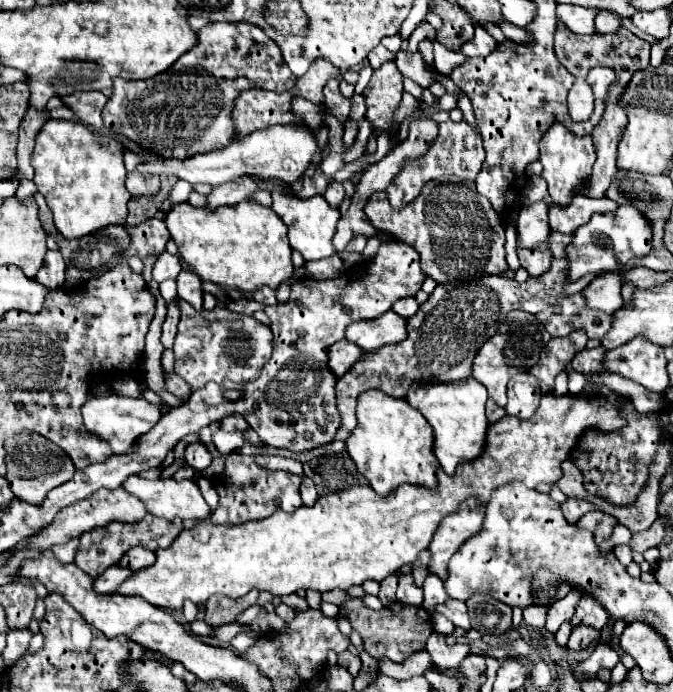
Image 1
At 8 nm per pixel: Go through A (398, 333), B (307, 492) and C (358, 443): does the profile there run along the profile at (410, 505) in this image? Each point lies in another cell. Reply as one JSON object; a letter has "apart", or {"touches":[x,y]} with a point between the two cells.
{"A":"apart","B":{"touches":[313,504]},"C":{"touches":[408,484]}}

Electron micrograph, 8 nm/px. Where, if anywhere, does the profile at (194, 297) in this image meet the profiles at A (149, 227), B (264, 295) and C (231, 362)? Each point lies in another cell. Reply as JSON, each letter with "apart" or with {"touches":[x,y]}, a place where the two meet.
{"A":"apart","B":"apart","C":{"touches":[190,304]}}

